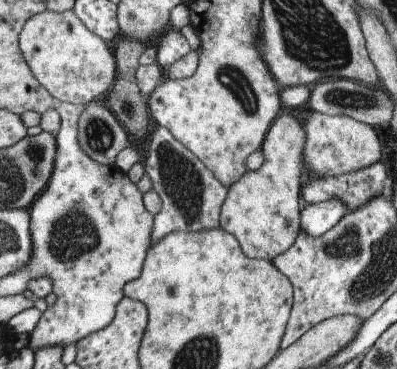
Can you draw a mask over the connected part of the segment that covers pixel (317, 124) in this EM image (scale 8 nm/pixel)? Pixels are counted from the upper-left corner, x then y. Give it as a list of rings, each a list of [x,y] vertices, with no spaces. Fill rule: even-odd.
[[[312,111],[307,115],[303,127],[307,136],[304,145],[304,164],[308,177],[337,177],[365,168],[381,159],[381,141],[375,128],[351,116],[333,116]]]

